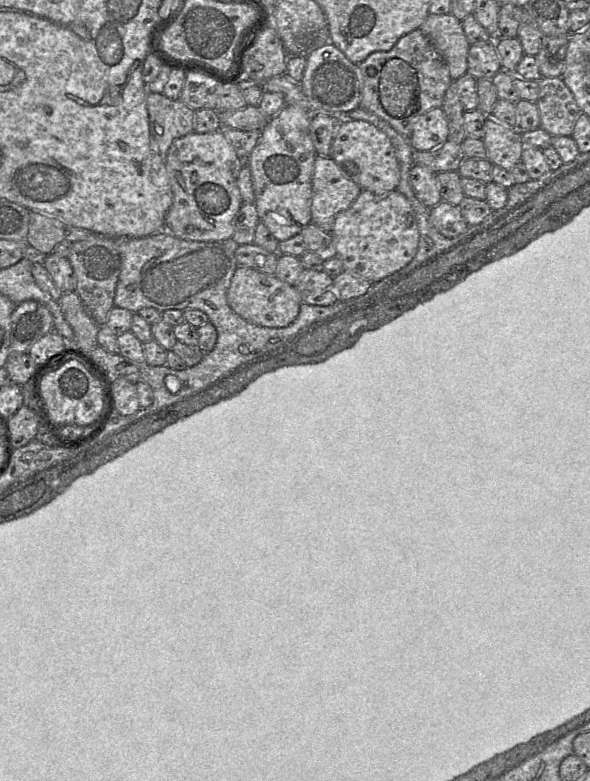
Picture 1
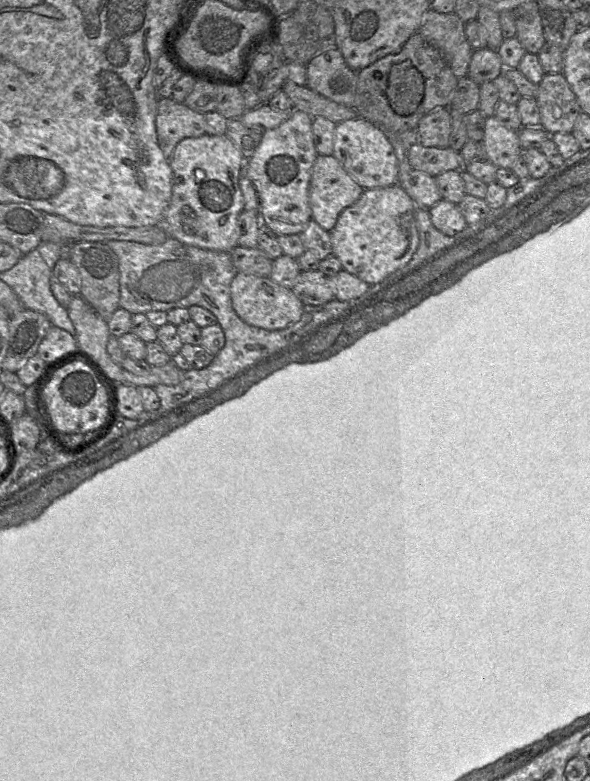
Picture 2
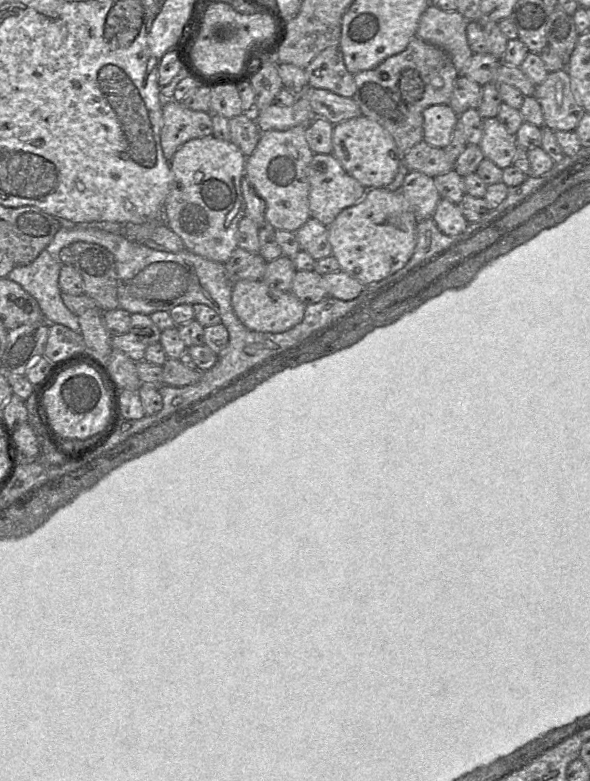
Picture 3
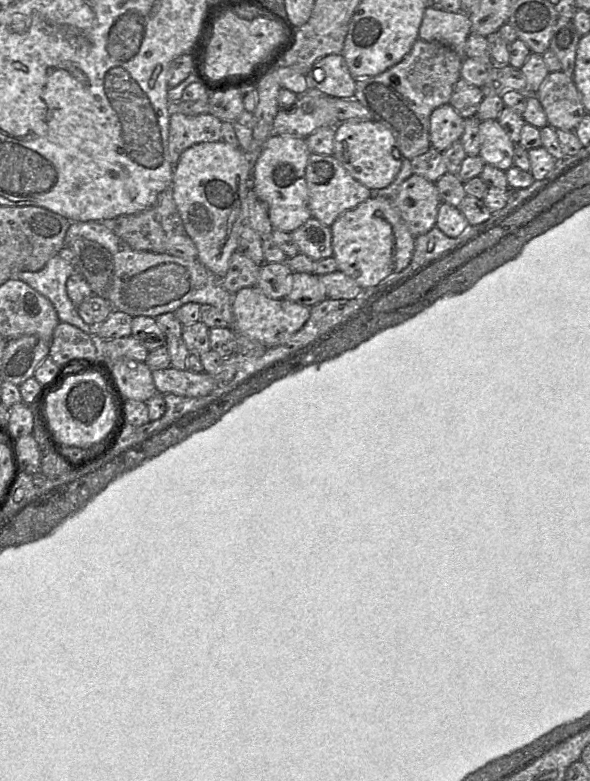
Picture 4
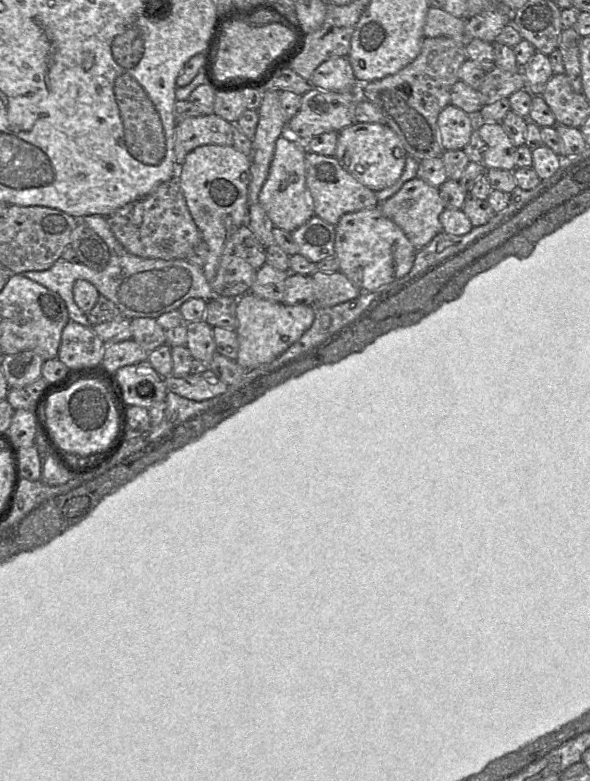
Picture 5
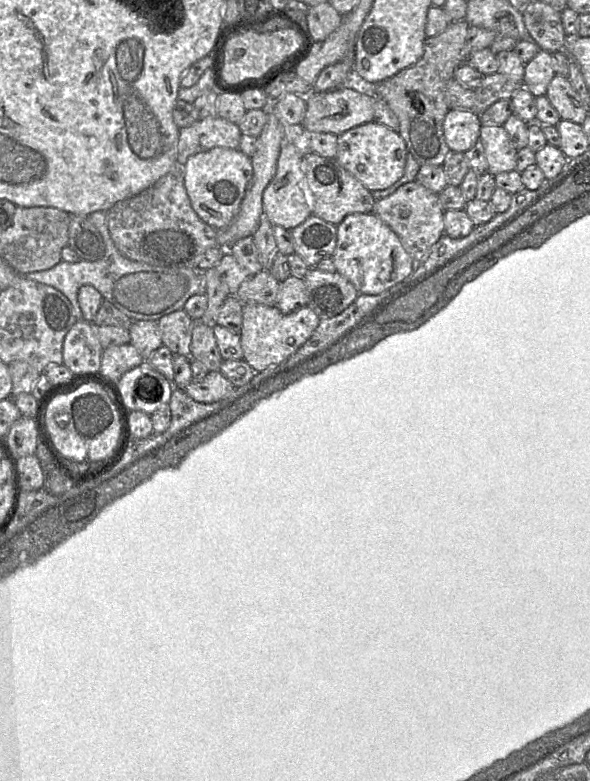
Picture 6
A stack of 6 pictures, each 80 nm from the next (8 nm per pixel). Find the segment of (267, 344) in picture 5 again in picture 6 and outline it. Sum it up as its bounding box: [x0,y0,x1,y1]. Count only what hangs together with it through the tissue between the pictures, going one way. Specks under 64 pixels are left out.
[240,303,320,372]

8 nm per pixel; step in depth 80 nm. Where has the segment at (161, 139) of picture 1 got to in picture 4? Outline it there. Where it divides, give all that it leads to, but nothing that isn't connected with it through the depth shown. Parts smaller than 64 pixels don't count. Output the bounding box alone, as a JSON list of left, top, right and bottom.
[168,111,222,165]

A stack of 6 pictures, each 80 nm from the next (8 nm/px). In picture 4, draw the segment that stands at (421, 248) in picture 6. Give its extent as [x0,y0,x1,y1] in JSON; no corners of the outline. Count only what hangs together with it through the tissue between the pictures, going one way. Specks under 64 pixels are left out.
[392,174,442,237]

